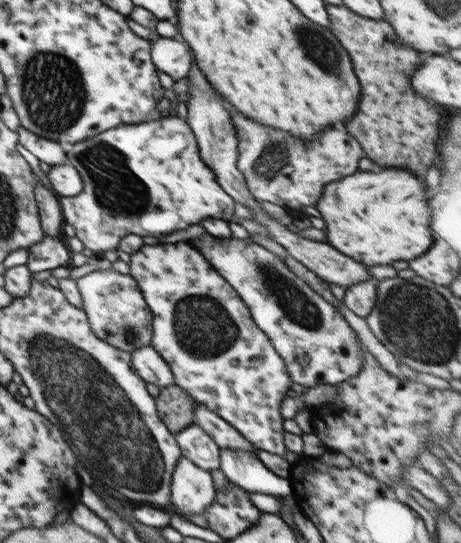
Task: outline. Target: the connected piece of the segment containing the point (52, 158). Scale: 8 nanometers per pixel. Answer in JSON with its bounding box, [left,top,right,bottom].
[17,126,68,165]

